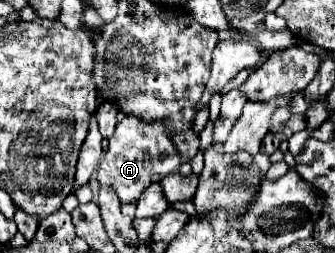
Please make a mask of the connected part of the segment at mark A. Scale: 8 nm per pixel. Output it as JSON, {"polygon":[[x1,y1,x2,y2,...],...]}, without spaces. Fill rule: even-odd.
{"polygon":[[126,115,124,119,120,119,114,135,110,137,110,147,98,167,98,181,112,187,122,203,136,203,146,187,178,171,178,167,180,153,176,151,164,121,146,123,136,115]]}

